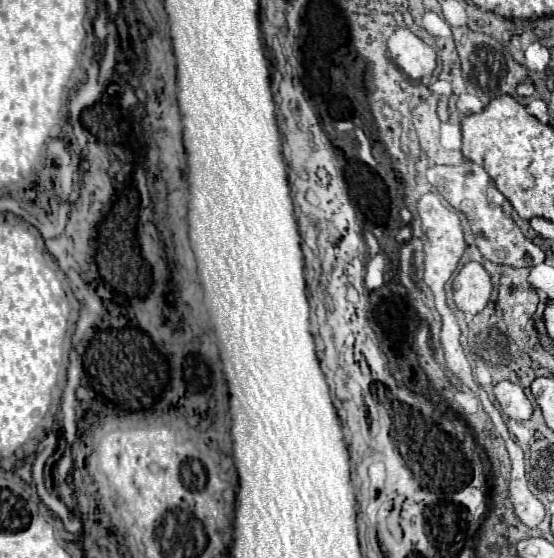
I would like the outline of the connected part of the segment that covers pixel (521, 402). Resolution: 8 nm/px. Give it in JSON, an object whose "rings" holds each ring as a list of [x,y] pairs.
{"rings":[[[502,380],[494,386],[494,396],[502,412],[512,420],[528,420],[532,416],[532,404],[518,384]]]}

